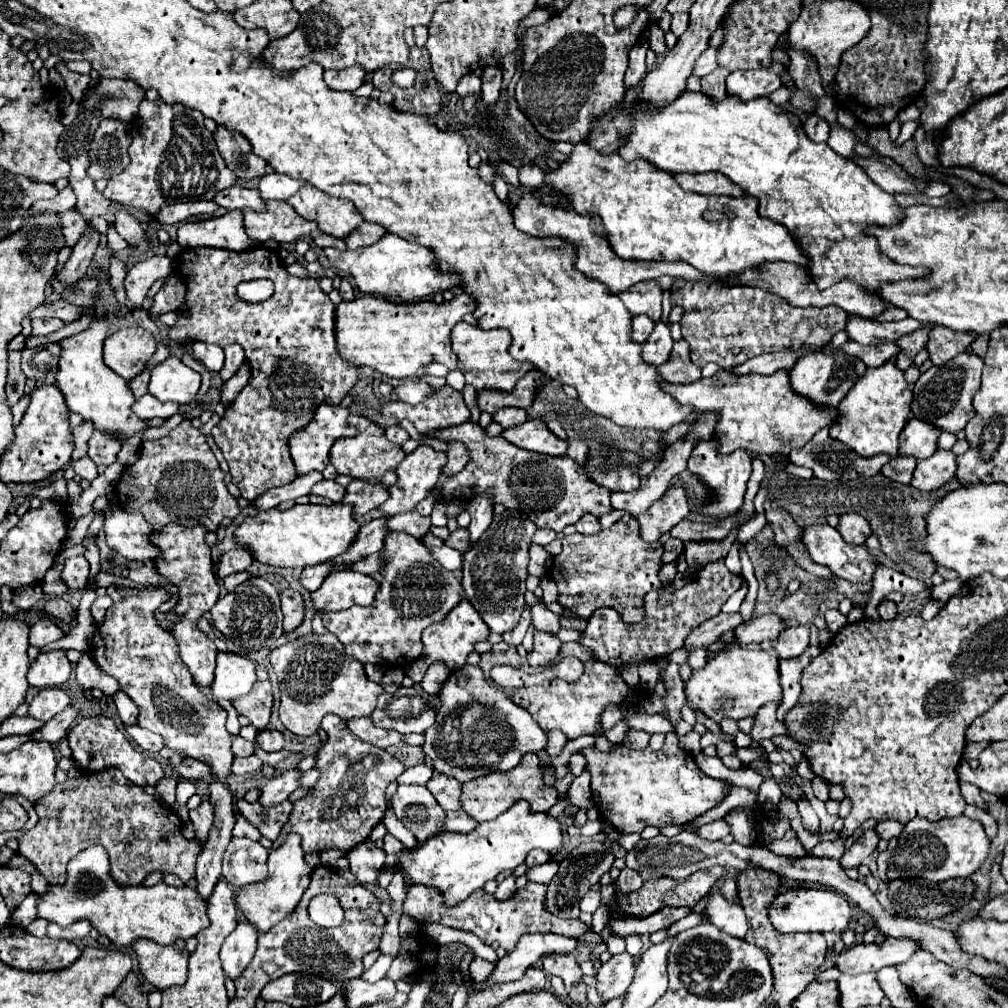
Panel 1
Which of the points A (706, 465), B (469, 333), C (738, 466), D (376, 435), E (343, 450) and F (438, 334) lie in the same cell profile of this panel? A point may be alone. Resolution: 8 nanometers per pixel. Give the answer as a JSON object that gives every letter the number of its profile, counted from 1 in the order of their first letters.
{"A":1,"B":2,"C":1,"D":3,"E":3,"F":4}

